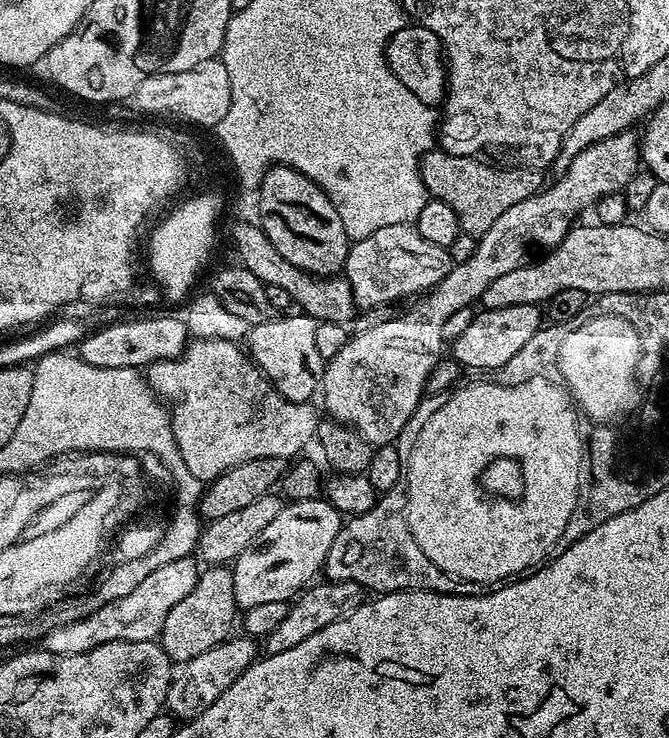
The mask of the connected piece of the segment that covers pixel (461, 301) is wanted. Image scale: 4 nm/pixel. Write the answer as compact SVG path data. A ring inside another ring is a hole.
M632 130L619 132L602 142L594 142L586 146L586 150L578 159L567 161L565 168L568 169L557 184L552 184L549 188L547 185L535 196L518 202L518 206L510 206L510 210L506 210L504 215L503 226L500 224L490 226L490 230L486 230L483 238L478 239L477 250L473 257L461 264L453 263L446 278L442 278L442 282L435 284L427 294L421 295L415 301L417 304L405 316L396 316L393 320L372 324L369 328L362 329L357 336L356 333L349 335L346 346L342 346L342 350L338 350L338 354L334 354L334 358L324 365L322 397L324 396L324 408L328 411L325 413L337 424L353 428L359 436L366 438L366 442L373 446L391 445L398 441L396 439L399 438L400 431L411 422L420 399L425 399L424 387L430 378L430 370L434 370L436 363L442 359L440 347L444 344L444 327L447 326L448 319L455 312L470 307L472 303L475 305L486 290L486 286L490 286L490 282L502 278L502 274L510 274L510 270L518 270L523 264L529 263L533 255L532 248L540 248L539 250L556 248L558 242L562 242L562 238L566 238L566 234L573 228L575 220L572 219L583 208L591 209L596 201L606 194L624 192L630 178L634 178L642 168L642 148L638 143L637 133L636 136L634 133L635 131ZM538 230L544 230L544 233L540 238L534 238Z

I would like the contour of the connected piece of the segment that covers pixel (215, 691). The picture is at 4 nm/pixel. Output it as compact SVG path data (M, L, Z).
M236 634L224 643L198 654L198 658L183 661L184 668L175 673L168 687L166 708L177 721L187 722L194 719L202 710L206 710L258 659L258 644L247 634Z

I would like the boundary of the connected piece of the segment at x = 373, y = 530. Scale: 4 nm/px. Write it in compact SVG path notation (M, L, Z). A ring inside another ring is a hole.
M403 483L396 484L390 491L377 499L376 505L366 514L345 519L340 525L340 532L334 538L334 546L330 546L330 554L324 559L323 575L329 580L349 580L360 585L372 594L386 592L437 592L443 596L468 596L472 589L465 581L455 580L454 574L446 574L426 554L422 554L422 546L414 542L414 534L408 523L408 490Z

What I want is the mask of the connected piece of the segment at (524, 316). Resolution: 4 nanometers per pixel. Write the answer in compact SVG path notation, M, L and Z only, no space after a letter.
M535 304L506 306L480 310L480 313L460 332L460 337L452 344L451 359L456 360L465 369L484 368L491 370L509 361L518 350L528 348L541 331L542 312Z

